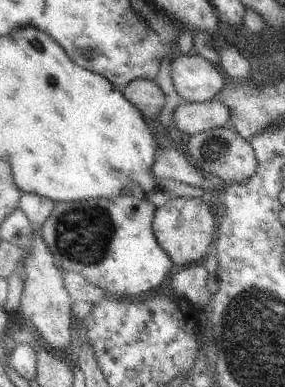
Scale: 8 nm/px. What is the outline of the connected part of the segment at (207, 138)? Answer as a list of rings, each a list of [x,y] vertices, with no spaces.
[[[224,126],[213,130],[208,130],[193,136],[188,139],[188,144],[184,145],[188,157],[192,164],[201,170],[210,171],[206,175],[218,175],[222,185],[240,184],[246,185],[247,181],[252,179],[257,170],[257,157],[251,145],[251,142],[246,141],[235,128]]]

